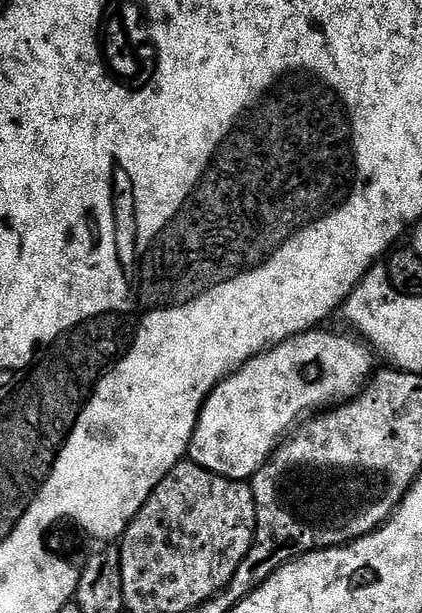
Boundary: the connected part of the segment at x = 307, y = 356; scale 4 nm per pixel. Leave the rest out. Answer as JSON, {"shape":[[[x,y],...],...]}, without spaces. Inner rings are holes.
{"shape":[[[314,328],[309,329],[307,333],[298,334],[297,337],[287,337],[281,345],[274,345],[259,353],[257,357],[251,357],[242,368],[216,385],[212,394],[204,400],[196,429],[192,432],[192,442],[189,443],[187,452],[190,460],[220,477],[247,482],[272,456],[285,433],[305,414],[355,397],[373,372],[373,354],[369,346],[336,333],[320,332],[319,328]]]}

